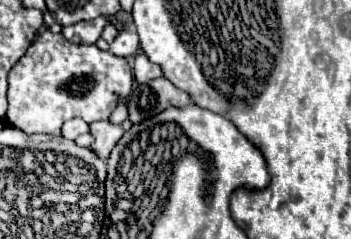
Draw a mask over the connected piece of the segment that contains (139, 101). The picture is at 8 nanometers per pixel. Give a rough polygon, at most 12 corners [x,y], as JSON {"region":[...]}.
{"region":[[160,76],[128,96],[134,124],[168,106],[188,106],[190,96]]}

